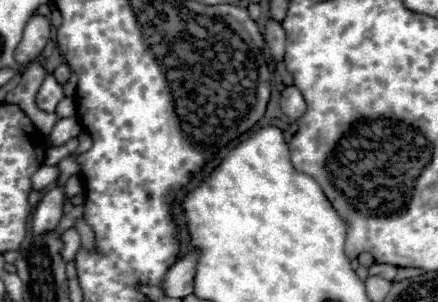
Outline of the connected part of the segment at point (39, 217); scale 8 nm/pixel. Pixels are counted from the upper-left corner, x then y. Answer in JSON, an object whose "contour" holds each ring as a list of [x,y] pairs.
{"contour":[[[57,184],[53,186],[39,202],[35,214],[33,214],[33,232],[41,234],[47,230],[53,230],[61,216],[63,216],[63,206],[65,206],[65,186]]]}

